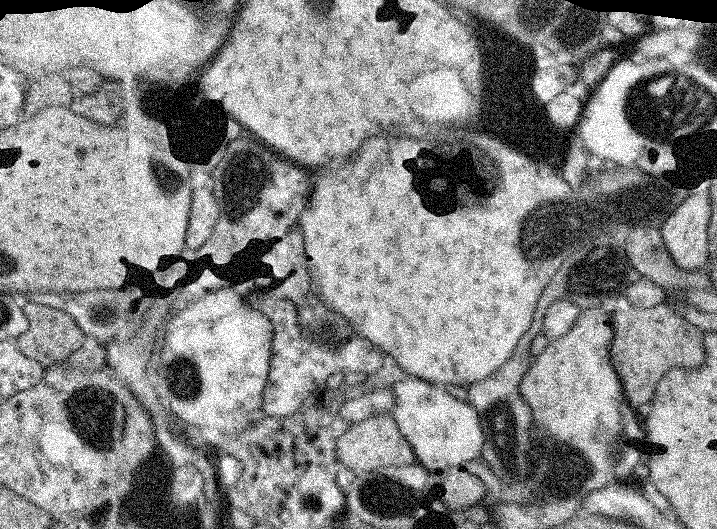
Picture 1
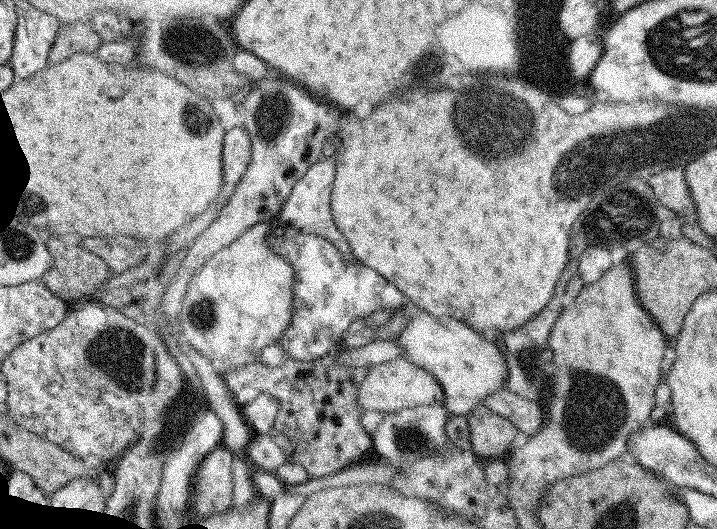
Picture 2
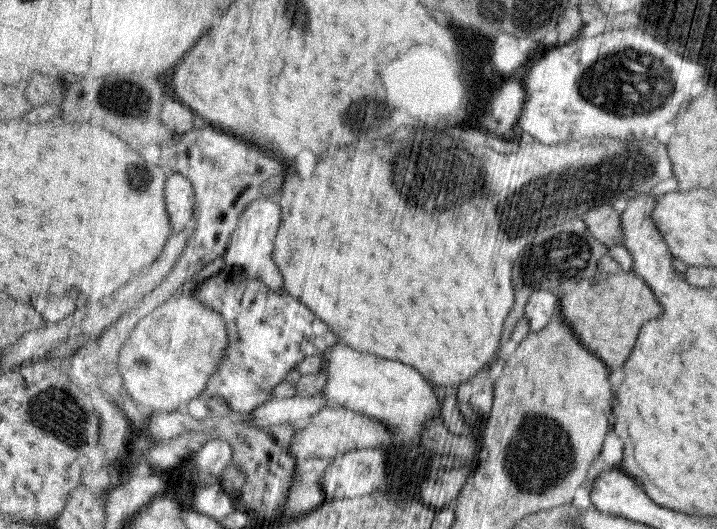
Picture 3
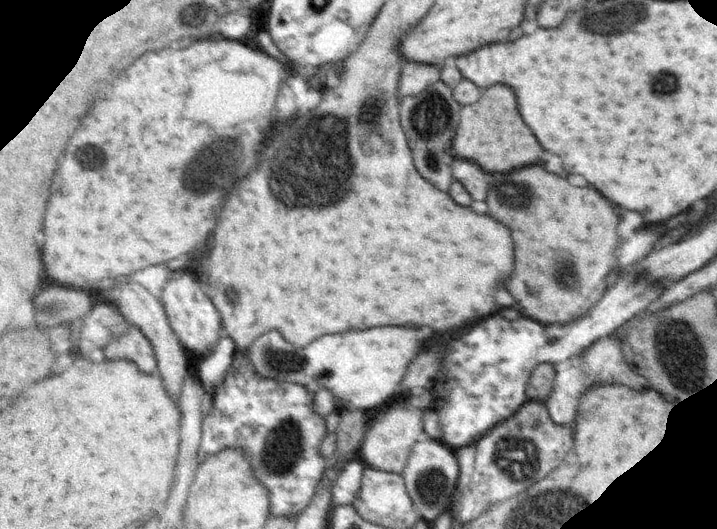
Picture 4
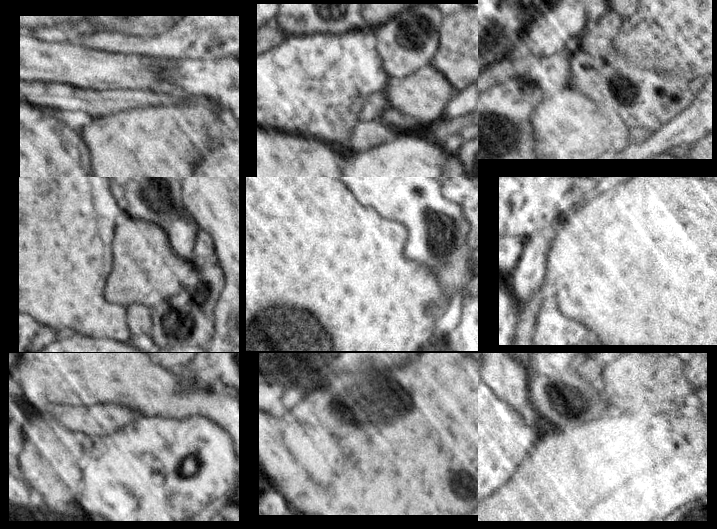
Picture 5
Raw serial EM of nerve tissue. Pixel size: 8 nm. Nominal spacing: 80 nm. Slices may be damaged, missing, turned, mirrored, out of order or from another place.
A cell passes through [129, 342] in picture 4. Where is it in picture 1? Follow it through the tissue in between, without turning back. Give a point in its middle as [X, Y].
[206, 213]

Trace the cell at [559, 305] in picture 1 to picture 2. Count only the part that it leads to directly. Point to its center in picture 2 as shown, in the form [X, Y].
[596, 262]

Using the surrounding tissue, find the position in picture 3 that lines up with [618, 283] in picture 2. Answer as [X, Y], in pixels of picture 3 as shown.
[560, 321]

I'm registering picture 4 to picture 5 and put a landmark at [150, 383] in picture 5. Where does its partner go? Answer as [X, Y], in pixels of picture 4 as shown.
[400, 49]

